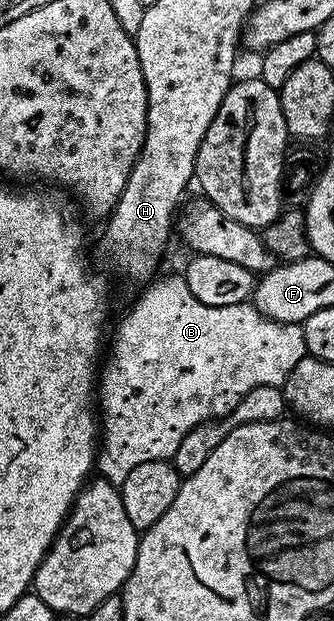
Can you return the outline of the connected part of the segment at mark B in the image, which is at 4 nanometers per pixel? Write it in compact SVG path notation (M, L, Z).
M179 273L172 274L169 278L159 278L157 277L151 284L143 287L144 295L133 304L132 311L121 320L116 339L112 342L112 351L108 354L108 363L105 366L103 363L98 374L98 422L102 427L102 437L98 442L94 466L99 477L105 478L111 486L119 489L122 496L122 508L126 508L126 516L130 516L130 524L134 524L138 532L150 529L162 516L162 512L166 512L166 508L174 504L174 496L178 496L182 476L168 460L171 460L174 452L178 452L178 444L182 444L186 432L190 432L195 426L202 425L203 422L211 422L214 418L225 418L227 414L234 412L234 408L238 408L241 400L254 388L259 386L283 387L290 372L294 372L294 364L298 364L298 360L302 360L308 354L304 327L301 323L270 320L251 301L226 304L224 307L207 307L190 292L186 280Z

